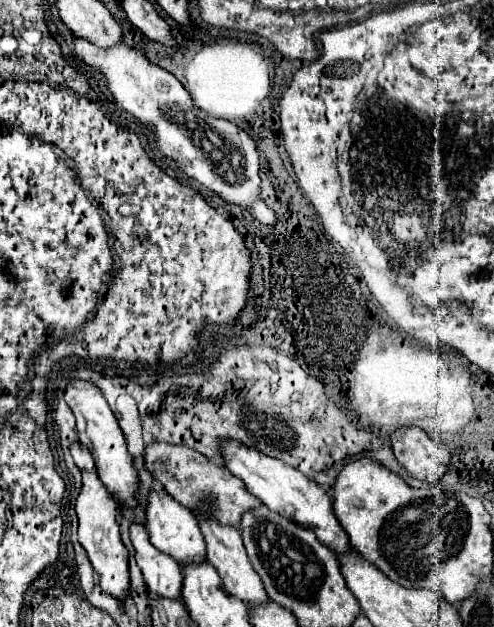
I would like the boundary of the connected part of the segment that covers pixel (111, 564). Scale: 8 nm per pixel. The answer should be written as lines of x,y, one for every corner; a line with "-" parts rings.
77,442
77,444
71,446
71,456
83,472
83,488
81,488
81,494
77,496
77,504
75,504
75,512
77,512
77,518
79,518
79,542
85,548
93,568
99,576
101,590
115,596
115,600
119,600
119,604
121,604
121,610
127,610
127,604
131,602
129,552
127,552
125,544
121,542
119,524
117,524
117,504
111,498
111,494
103,488
101,480
97,478
91,452
85,450

